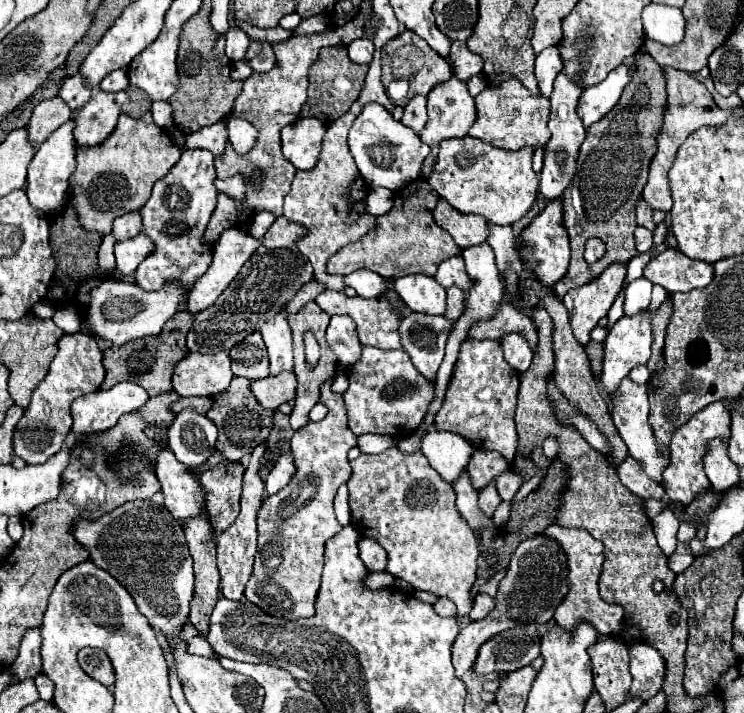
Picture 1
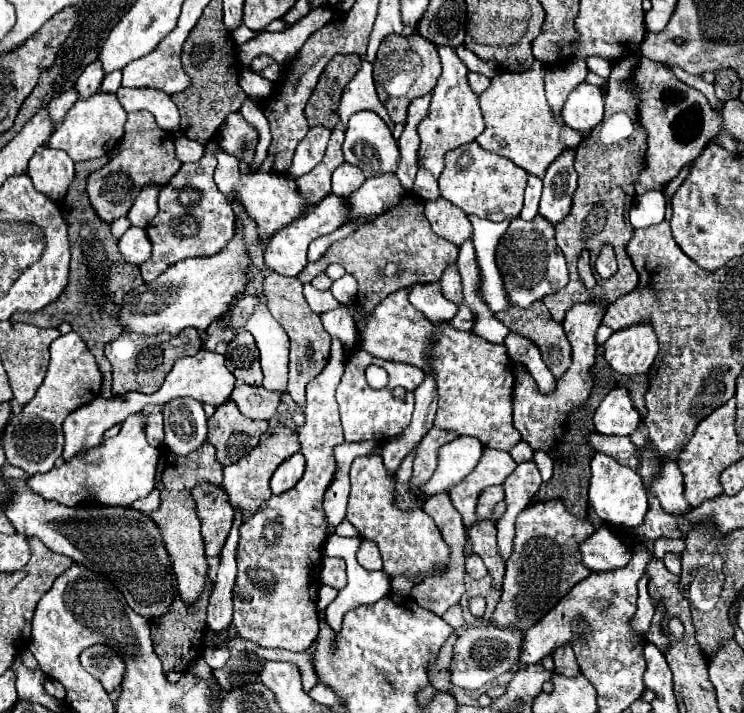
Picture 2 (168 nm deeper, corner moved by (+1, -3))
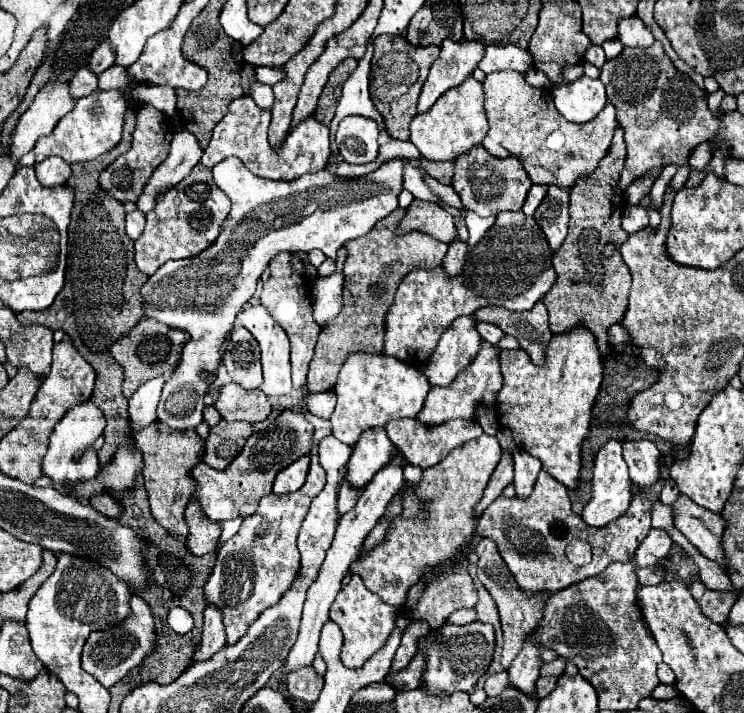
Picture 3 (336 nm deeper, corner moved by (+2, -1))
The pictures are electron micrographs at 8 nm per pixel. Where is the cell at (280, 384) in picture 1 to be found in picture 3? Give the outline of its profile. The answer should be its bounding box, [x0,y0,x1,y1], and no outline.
[214,382,272,422]

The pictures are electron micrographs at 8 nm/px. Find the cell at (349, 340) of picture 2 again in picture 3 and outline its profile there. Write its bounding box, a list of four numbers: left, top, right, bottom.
[312,272,342,326]

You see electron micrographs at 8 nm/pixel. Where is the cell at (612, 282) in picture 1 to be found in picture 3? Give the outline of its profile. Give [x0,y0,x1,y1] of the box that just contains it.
[498,324,602,488]

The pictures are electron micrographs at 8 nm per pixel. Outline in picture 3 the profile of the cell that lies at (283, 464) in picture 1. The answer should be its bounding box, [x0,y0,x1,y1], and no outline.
[274,456,310,494]

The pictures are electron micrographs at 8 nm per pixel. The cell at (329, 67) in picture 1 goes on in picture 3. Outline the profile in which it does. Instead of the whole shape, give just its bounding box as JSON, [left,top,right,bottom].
[314,58,356,124]

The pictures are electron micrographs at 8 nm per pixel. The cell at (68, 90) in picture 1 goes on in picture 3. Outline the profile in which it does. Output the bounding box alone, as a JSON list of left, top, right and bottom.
[88,42,114,74]

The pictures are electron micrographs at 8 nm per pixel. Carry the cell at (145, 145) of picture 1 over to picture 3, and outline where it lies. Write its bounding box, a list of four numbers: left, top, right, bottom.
[100,106,172,202]

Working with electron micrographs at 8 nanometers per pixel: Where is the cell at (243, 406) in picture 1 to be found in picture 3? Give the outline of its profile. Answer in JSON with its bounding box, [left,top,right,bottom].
[204,422,252,470]

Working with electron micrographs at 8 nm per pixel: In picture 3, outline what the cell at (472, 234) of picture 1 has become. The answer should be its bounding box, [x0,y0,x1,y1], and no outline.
[398,200,456,244]

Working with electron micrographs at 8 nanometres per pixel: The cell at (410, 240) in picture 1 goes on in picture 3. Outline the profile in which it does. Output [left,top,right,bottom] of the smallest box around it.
[306,206,448,392]

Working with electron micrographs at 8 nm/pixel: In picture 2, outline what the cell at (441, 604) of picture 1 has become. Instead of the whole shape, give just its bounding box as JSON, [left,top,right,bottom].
[441,606,465,630]

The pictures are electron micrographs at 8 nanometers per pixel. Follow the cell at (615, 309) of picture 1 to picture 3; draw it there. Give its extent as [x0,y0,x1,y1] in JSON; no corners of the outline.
[690,142,712,172]

